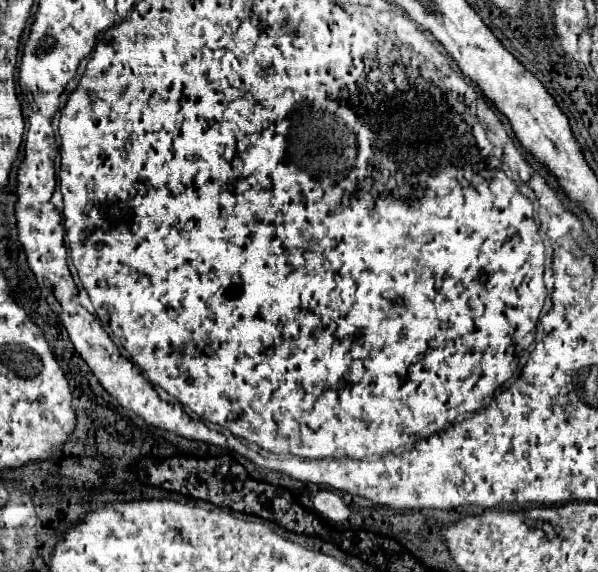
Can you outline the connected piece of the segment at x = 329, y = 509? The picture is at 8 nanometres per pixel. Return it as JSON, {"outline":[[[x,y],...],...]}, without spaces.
{"outline":[[[320,490],[316,494],[316,510],[322,516],[326,516],[328,520],[334,520],[334,522],[340,522],[340,520],[348,518],[348,506],[332,490]]]}

